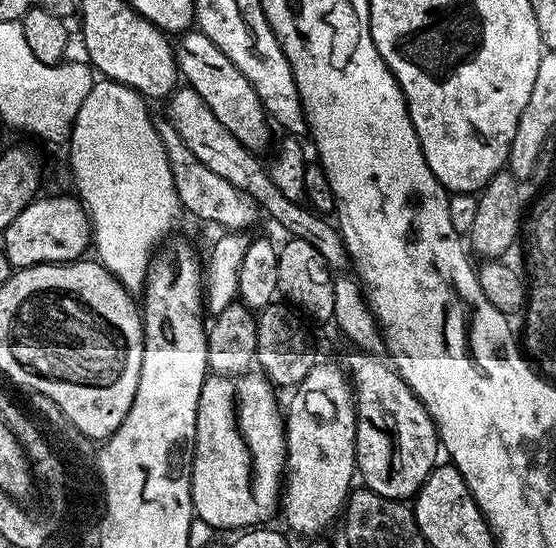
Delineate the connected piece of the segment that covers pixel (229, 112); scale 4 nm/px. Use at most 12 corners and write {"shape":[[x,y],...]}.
{"shape":[[199,29],[174,50],[179,78],[260,153],[273,128],[254,85]]}

